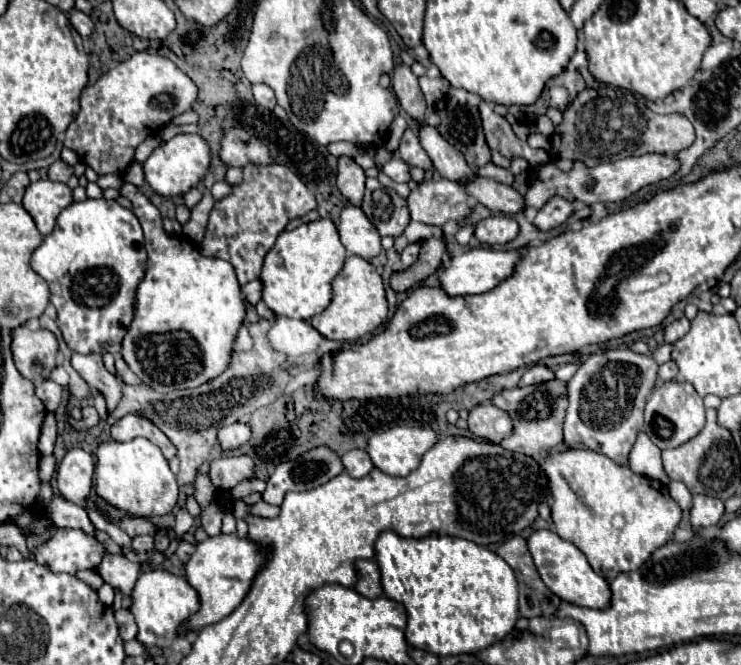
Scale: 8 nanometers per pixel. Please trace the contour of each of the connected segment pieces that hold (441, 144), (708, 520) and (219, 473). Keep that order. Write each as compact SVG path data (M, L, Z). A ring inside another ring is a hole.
M423 123L419 127L419 141L441 177L451 181L465 181L473 175L465 157L461 157L461 153L457 153L457 149L453 149L453 145L449 145L435 127Z
M695 495L693 497L693 509L691 509L691 523L693 527L709 527L717 525L719 519L725 513L725 505L717 497L707 495Z
M247 455L223 457L211 463L209 477L217 489L233 489L239 481L253 475L253 461Z

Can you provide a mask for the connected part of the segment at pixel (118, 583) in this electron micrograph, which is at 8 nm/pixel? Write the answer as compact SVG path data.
M105 555L105 559L99 565L99 575L103 577L105 583L109 583L115 591L119 591L123 597L131 597L133 585L141 571L145 569L143 563L129 561L127 557L117 557L117 555Z

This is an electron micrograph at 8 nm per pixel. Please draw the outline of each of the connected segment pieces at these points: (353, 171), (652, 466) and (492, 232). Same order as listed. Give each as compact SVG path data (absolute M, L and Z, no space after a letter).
M341 157L339 159L339 171L337 171L337 187L353 205L361 203L363 191L365 191L365 171L355 163L353 157Z
M643 431L637 433L637 441L629 453L629 467L637 475L669 485L669 477L661 465L661 449Z
M491 215L475 225L475 237L487 245L503 245L517 237L519 225L507 215Z

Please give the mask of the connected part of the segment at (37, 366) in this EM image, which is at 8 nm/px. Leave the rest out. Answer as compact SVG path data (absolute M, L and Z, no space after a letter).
M25 325L13 331L13 359L23 377L39 385L57 367L59 343L47 329L31 331Z

